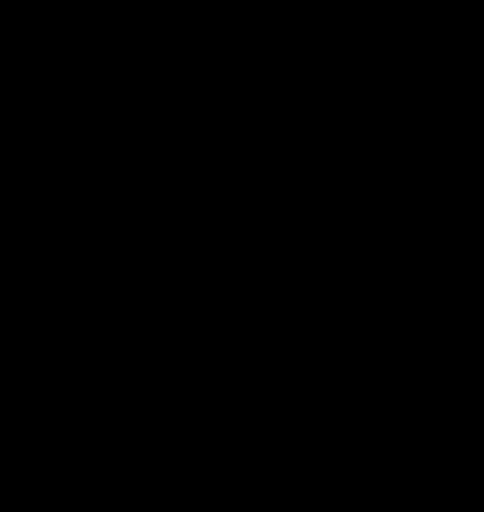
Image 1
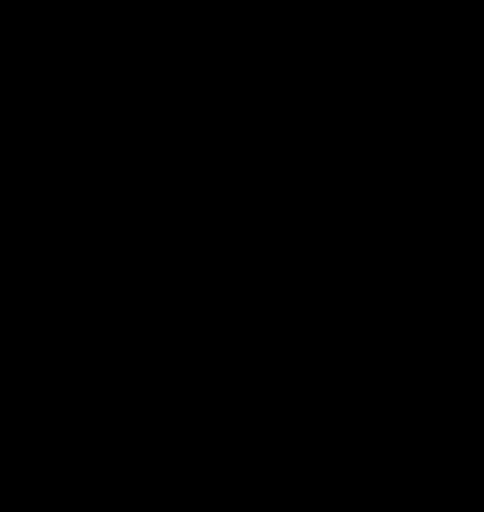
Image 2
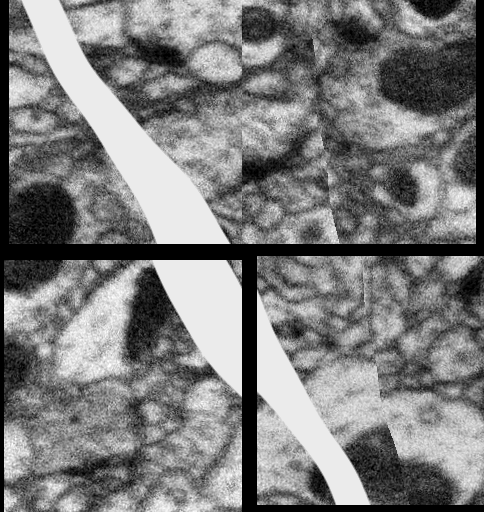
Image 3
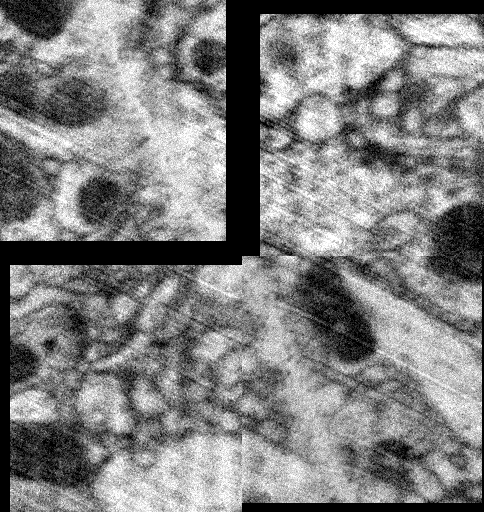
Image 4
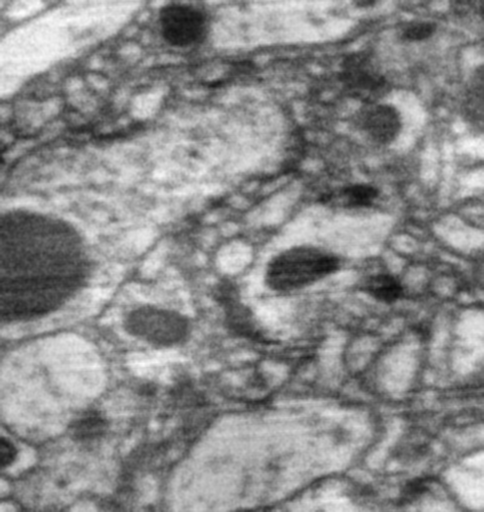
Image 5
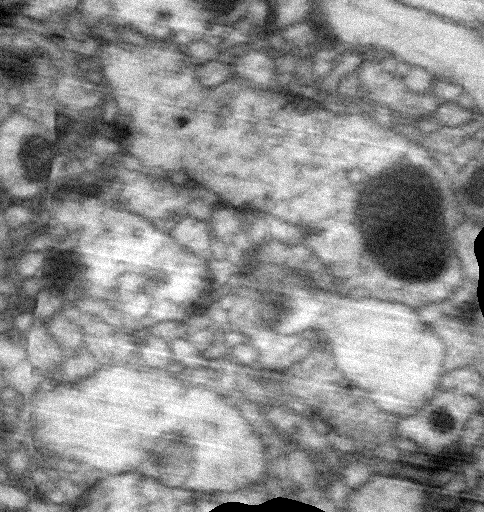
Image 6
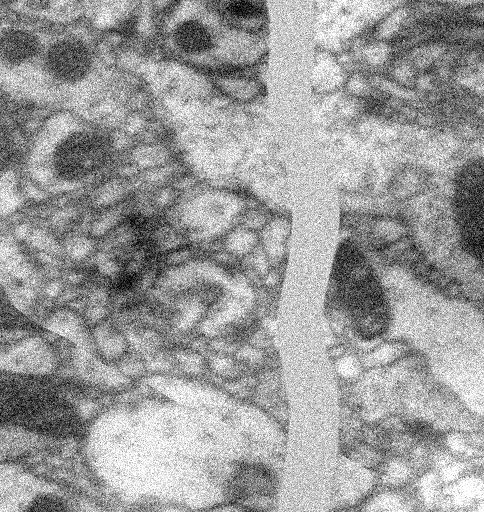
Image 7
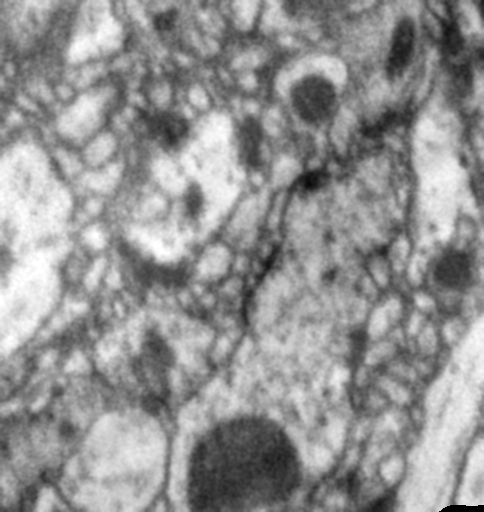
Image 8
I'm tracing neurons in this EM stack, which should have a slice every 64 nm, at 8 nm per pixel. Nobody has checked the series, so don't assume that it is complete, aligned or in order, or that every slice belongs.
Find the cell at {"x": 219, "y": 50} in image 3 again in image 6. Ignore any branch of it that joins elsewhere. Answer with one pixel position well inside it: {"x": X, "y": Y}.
{"x": 259, "y": 68}

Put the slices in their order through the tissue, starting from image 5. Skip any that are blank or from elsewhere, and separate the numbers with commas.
5, 8, 6, 7, 4, 3

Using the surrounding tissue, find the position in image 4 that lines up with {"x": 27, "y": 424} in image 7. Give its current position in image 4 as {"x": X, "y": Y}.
{"x": 46, "y": 475}

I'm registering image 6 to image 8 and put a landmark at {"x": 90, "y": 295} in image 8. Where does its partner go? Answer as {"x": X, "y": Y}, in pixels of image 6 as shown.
{"x": 215, "y": 364}

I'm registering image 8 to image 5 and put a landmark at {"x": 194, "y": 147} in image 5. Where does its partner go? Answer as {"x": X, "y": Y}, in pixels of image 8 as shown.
{"x": 326, "y": 285}

